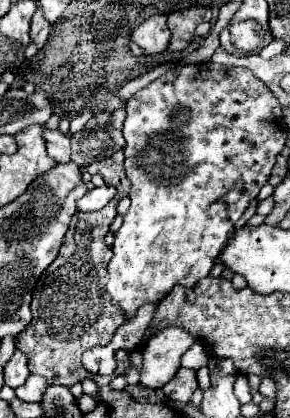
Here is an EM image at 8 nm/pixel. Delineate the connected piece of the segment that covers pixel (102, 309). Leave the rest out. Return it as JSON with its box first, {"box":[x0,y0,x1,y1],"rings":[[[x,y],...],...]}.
{"box":[16,150,130,386],"rings":[[[118,150],[110,158],[92,162],[88,172],[100,174],[106,184],[114,184],[118,188],[118,196],[114,196],[114,200],[98,212],[76,212],[72,216],[58,258],[50,264],[50,268],[46,268],[42,280],[38,280],[34,288],[32,324],[16,338],[16,348],[28,356],[30,372],[42,376],[48,384],[74,386],[84,378],[90,378],[80,364],[82,352],[94,346],[106,346],[116,328],[126,320],[122,312],[110,304],[110,294],[106,292],[106,266],[112,258],[112,250],[104,244],[104,236],[118,214],[116,206],[130,192],[130,182],[124,174],[124,152]]]}

